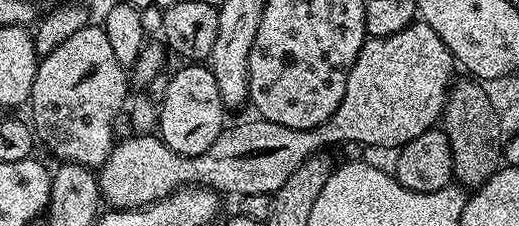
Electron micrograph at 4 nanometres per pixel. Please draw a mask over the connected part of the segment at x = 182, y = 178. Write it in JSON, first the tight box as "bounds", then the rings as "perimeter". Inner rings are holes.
{"bounds":[99,22,454,209],"perimeter":[[[424,22],[408,24],[390,36],[374,36],[366,39],[353,63],[353,69],[347,74],[347,90],[343,94],[343,102],[335,110],[335,114],[318,128],[309,128],[306,132],[295,130],[291,126],[279,126],[279,122],[271,122],[260,118],[245,120],[242,124],[227,126],[215,138],[211,150],[198,156],[180,156],[167,146],[165,141],[153,134],[133,134],[130,140],[116,143],[113,153],[99,170],[101,195],[106,205],[114,209],[142,208],[148,204],[159,202],[173,192],[186,186],[211,188],[218,194],[230,192],[236,198],[267,194],[272,196],[311,158],[316,152],[328,149],[328,144],[366,144],[369,148],[393,148],[400,150],[411,138],[419,138],[428,128],[434,127],[442,119],[445,111],[445,100],[449,96],[451,81],[454,79],[453,55],[447,50],[443,38],[431,30]]]}

